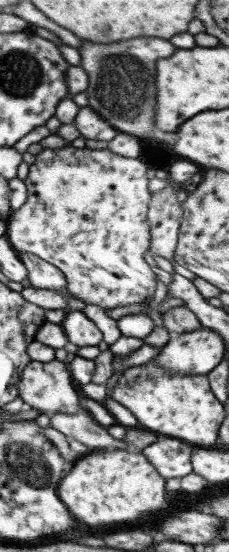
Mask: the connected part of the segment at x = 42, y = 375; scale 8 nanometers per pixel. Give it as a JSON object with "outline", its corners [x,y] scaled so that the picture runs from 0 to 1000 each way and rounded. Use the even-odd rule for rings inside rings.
{"outline":[[[245,650],[210,658],[135,654],[105,667],[100,678],[87,679],[79,705],[83,719],[100,723],[100,730],[114,730],[131,739],[175,743],[183,750],[214,754],[240,748],[319,750],[358,743],[349,736],[358,714],[284,654],[266,656]]]}

